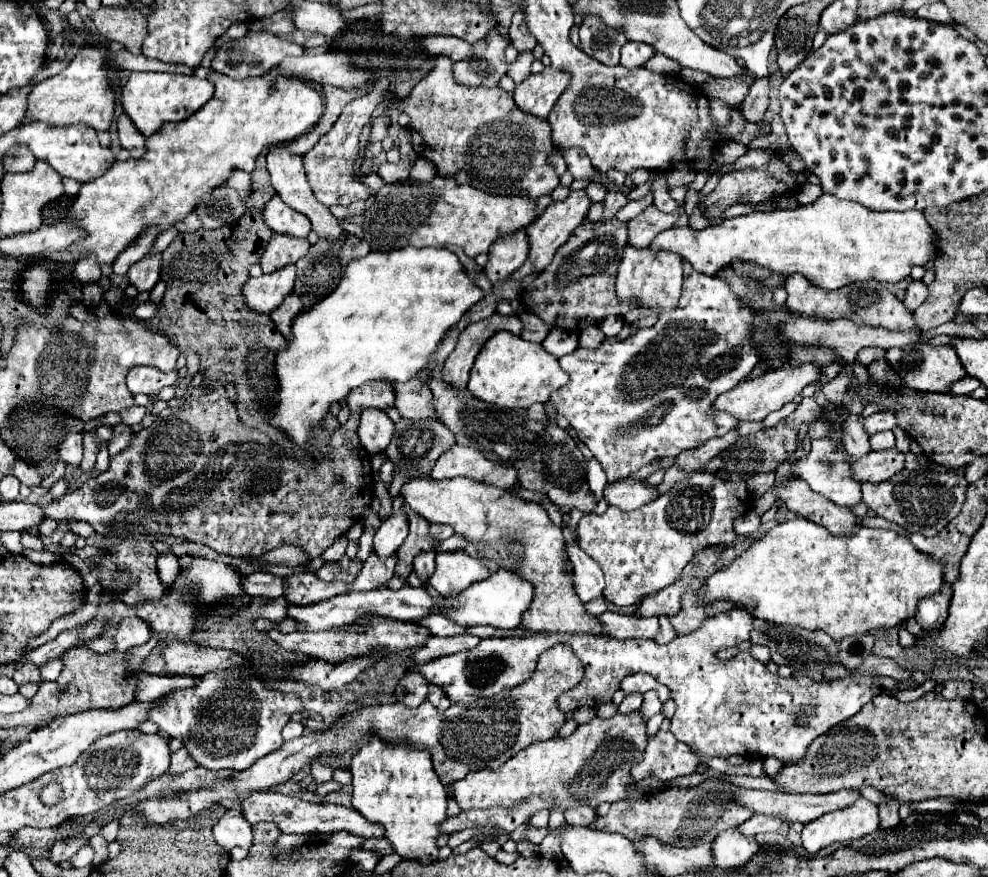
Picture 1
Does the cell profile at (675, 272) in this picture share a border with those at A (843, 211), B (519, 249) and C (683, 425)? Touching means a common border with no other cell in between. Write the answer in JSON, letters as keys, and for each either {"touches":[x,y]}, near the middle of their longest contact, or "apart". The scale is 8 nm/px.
{"A":{"touches":[667,251]},"B":"apart","C":{"touches":[678,299]}}

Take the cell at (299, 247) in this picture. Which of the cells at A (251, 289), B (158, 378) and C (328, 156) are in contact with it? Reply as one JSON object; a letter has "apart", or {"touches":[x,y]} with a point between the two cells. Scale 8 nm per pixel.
{"A":{"touches":[280,269]},"B":"apart","C":"apart"}

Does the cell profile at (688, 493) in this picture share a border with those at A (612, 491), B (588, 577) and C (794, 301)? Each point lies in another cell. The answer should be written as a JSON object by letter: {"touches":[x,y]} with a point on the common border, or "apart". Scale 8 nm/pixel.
{"A":{"touches":[634,509]},"B":{"touches":[597,563]},"C":"apart"}

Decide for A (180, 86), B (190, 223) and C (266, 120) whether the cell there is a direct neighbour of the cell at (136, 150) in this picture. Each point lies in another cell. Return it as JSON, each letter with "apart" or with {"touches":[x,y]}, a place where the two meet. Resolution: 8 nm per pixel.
{"A":{"touches":[135,126]},"B":"apart","C":{"touches":[145,152]}}

